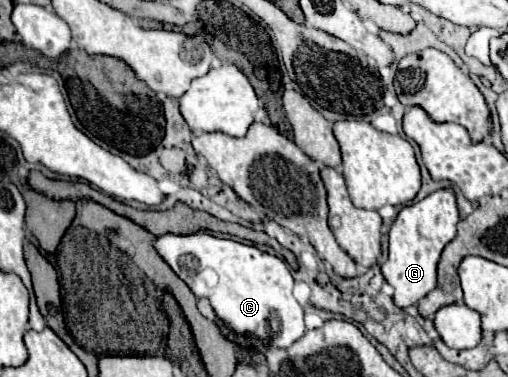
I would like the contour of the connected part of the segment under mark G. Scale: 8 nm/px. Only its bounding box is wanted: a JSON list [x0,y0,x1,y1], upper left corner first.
[383,189,459,309]

